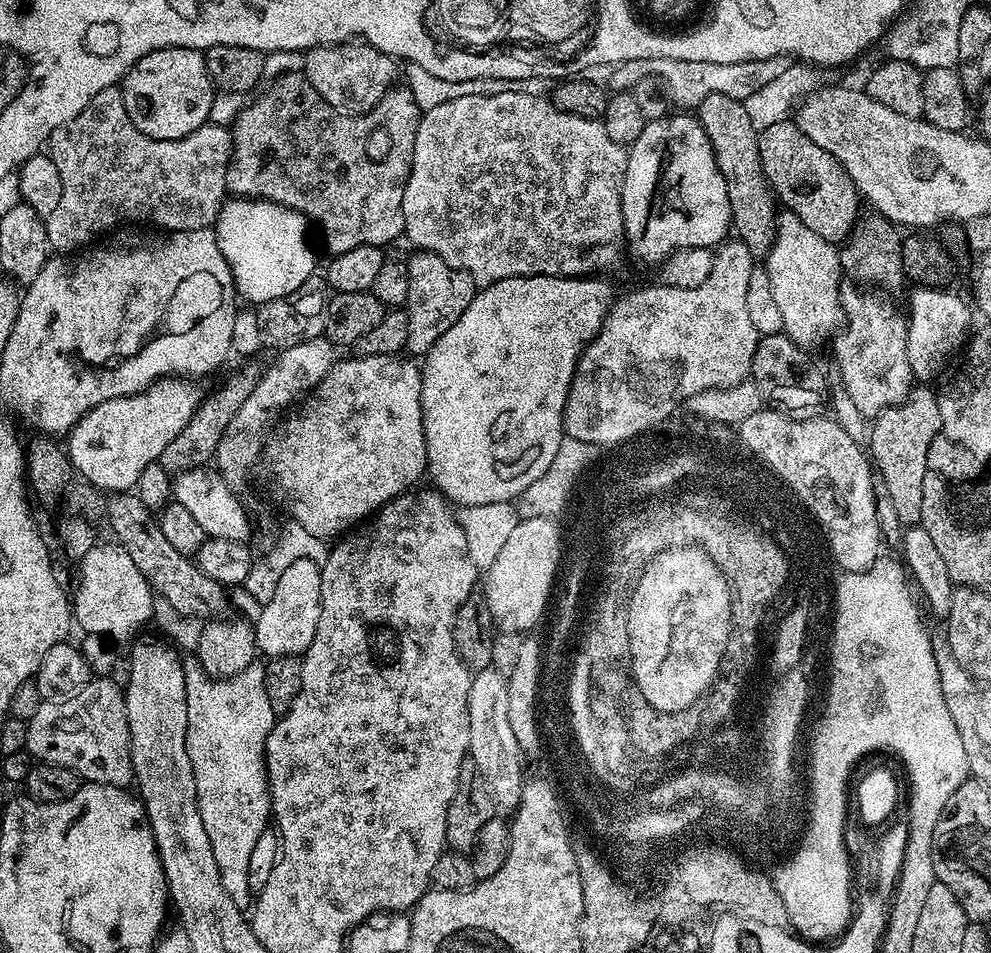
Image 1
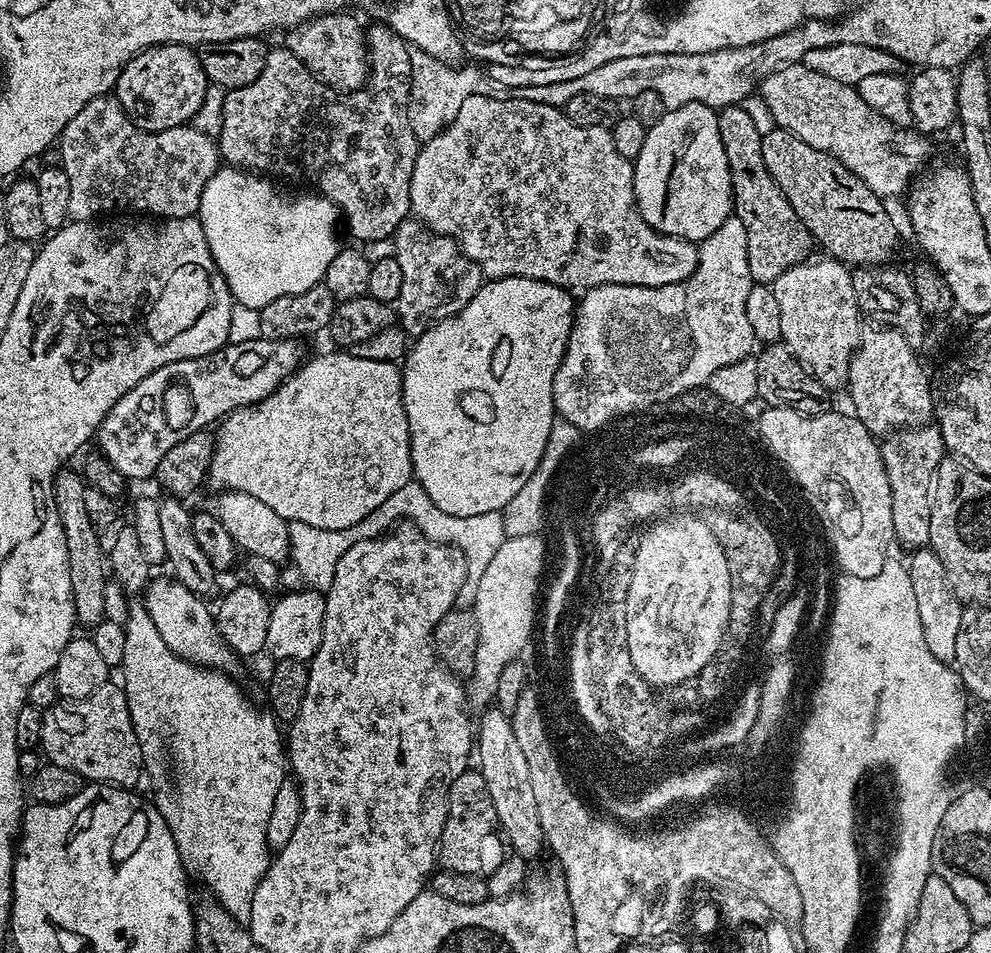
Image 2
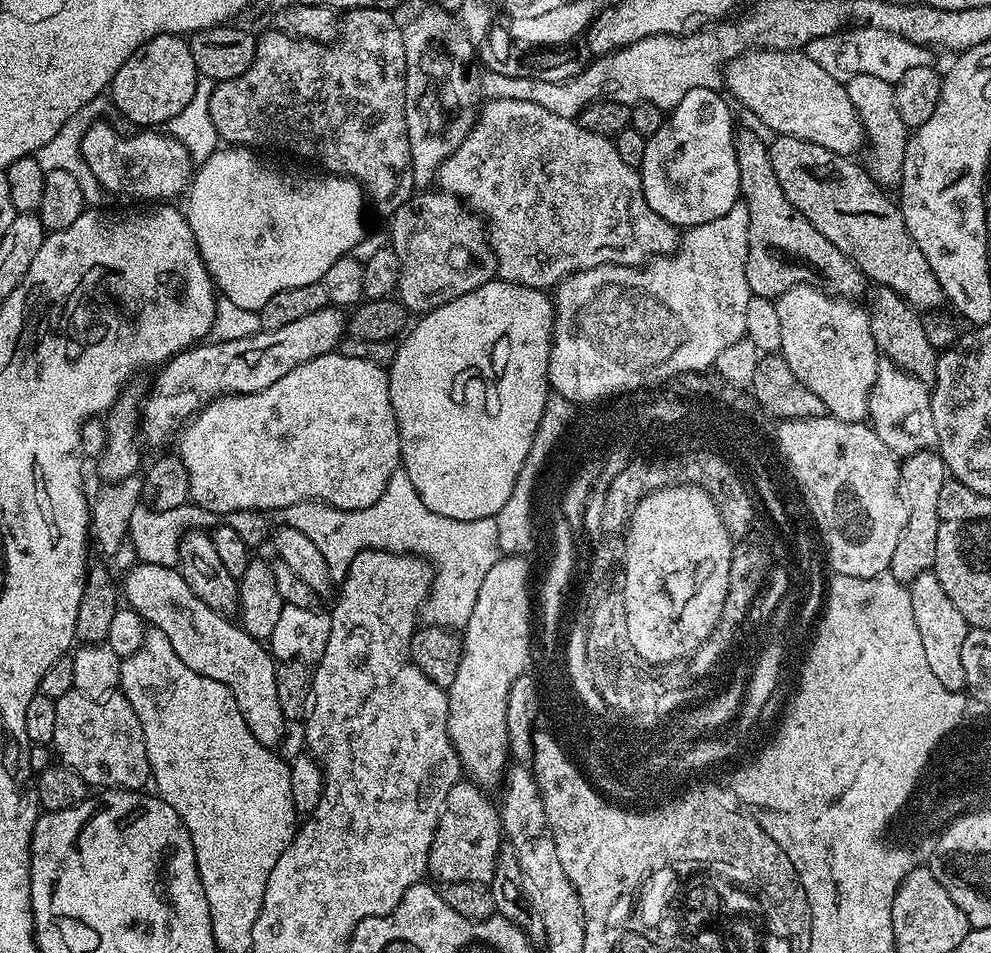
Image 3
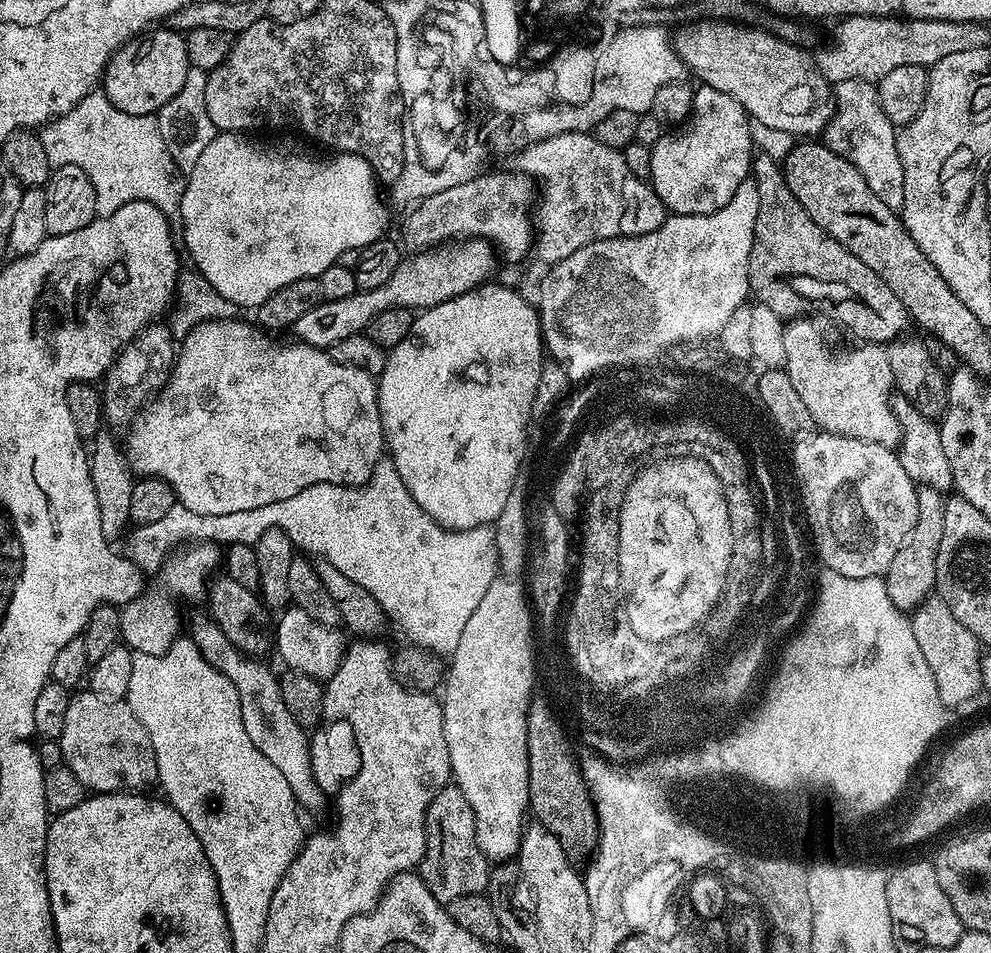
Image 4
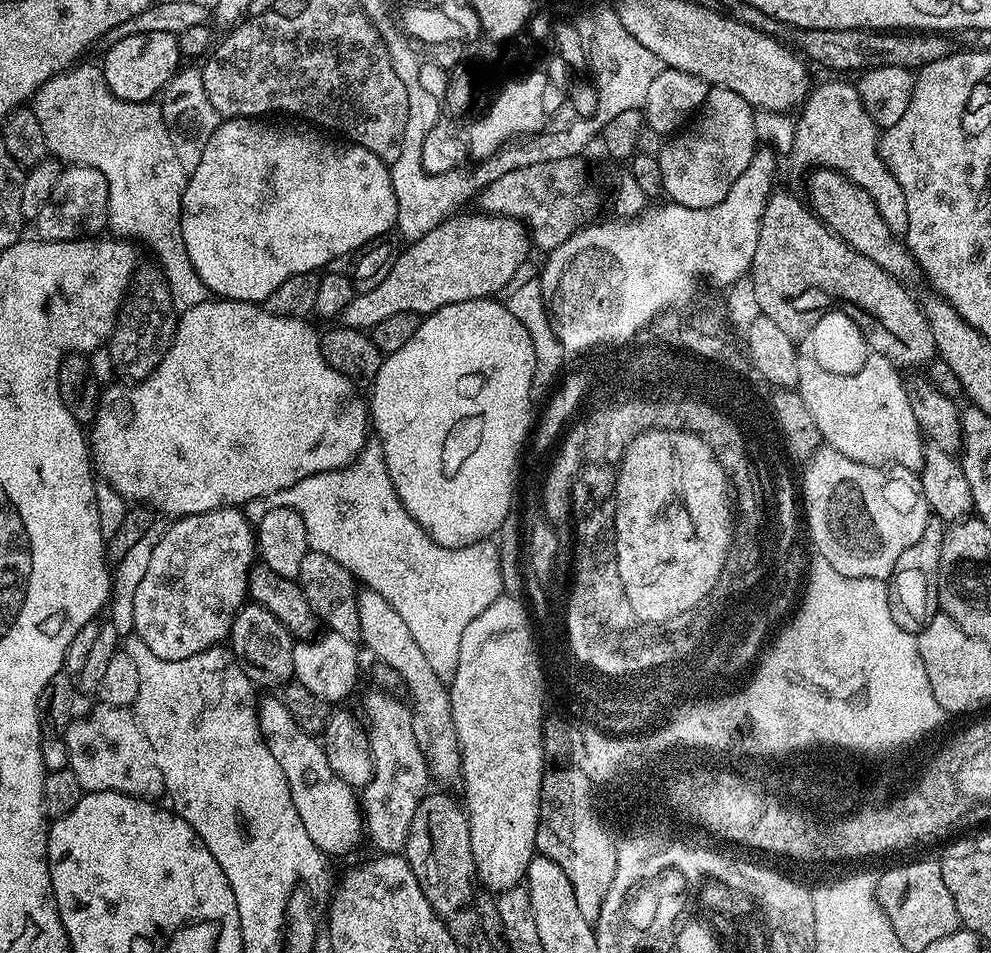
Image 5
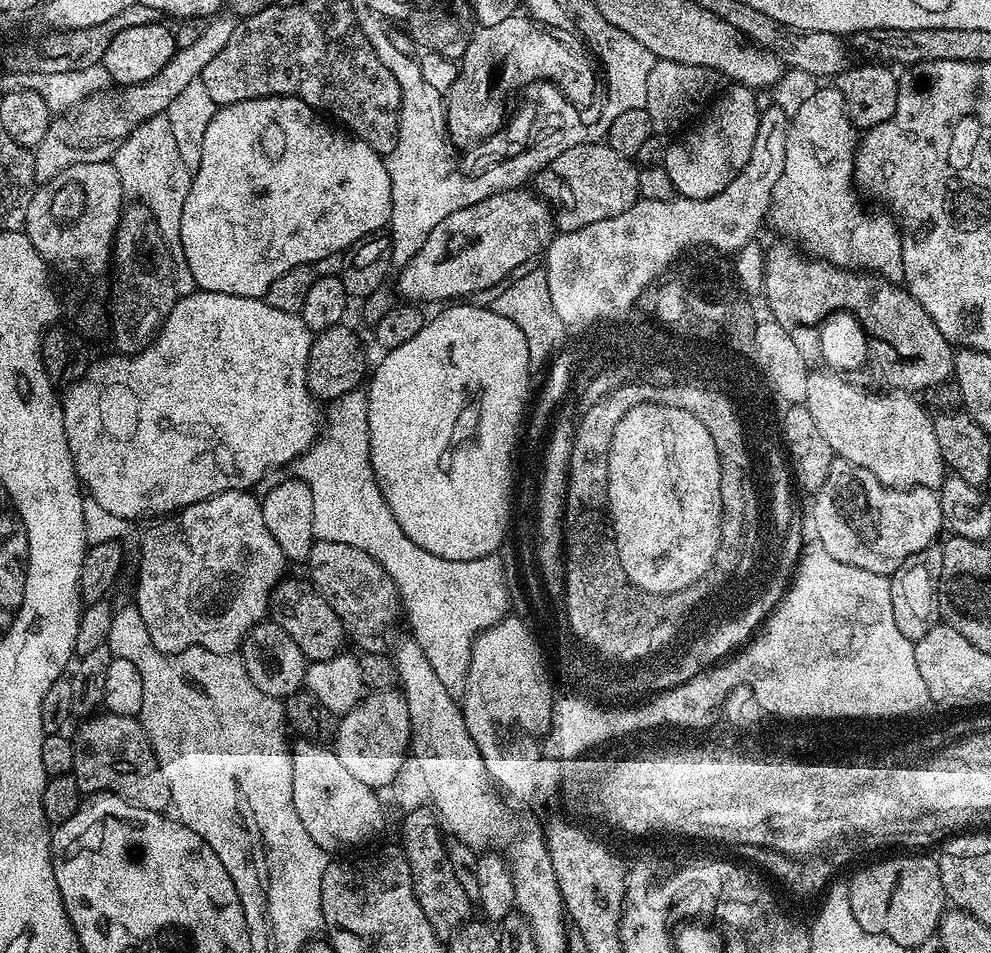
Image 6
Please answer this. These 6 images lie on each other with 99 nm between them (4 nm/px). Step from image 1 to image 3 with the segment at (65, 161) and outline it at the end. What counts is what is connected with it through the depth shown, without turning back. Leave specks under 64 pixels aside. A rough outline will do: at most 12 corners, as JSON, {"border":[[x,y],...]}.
{"border":[[89,123],[80,149],[105,193],[172,202],[194,165],[160,130]]}

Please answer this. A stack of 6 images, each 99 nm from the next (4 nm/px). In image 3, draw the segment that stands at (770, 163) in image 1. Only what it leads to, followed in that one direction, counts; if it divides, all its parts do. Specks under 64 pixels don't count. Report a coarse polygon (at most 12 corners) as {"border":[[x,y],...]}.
{"border":[[781,135],[782,194],[873,285],[945,307],[899,203],[855,159]]}

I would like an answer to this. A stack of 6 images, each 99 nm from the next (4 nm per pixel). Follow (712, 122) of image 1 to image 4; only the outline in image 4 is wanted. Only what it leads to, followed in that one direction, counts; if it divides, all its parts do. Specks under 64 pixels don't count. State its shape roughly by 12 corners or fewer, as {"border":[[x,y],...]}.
{"border":[[757,155],[751,295],[860,342],[910,328],[898,294]]}

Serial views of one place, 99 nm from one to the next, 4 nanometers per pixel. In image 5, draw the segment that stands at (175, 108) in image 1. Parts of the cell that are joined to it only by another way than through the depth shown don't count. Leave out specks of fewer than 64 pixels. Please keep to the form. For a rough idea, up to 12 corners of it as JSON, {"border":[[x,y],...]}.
{"border":[[174,34],[108,44],[106,84],[120,100],[159,97],[182,64]]}

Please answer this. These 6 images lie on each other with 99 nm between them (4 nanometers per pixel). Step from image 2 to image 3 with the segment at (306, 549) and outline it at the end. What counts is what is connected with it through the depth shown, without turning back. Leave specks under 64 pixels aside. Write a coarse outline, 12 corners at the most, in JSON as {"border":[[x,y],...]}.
{"border":[[398,470],[362,510],[283,509],[333,581],[377,548],[432,565],[425,625],[462,630],[502,553],[494,516],[442,518]]}

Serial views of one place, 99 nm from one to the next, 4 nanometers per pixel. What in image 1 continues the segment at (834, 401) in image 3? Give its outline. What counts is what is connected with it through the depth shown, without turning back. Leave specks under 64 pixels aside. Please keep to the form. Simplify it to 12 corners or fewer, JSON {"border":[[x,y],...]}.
{"border":[[776,217],[766,267],[783,335],[813,350],[844,318],[837,245]]}

